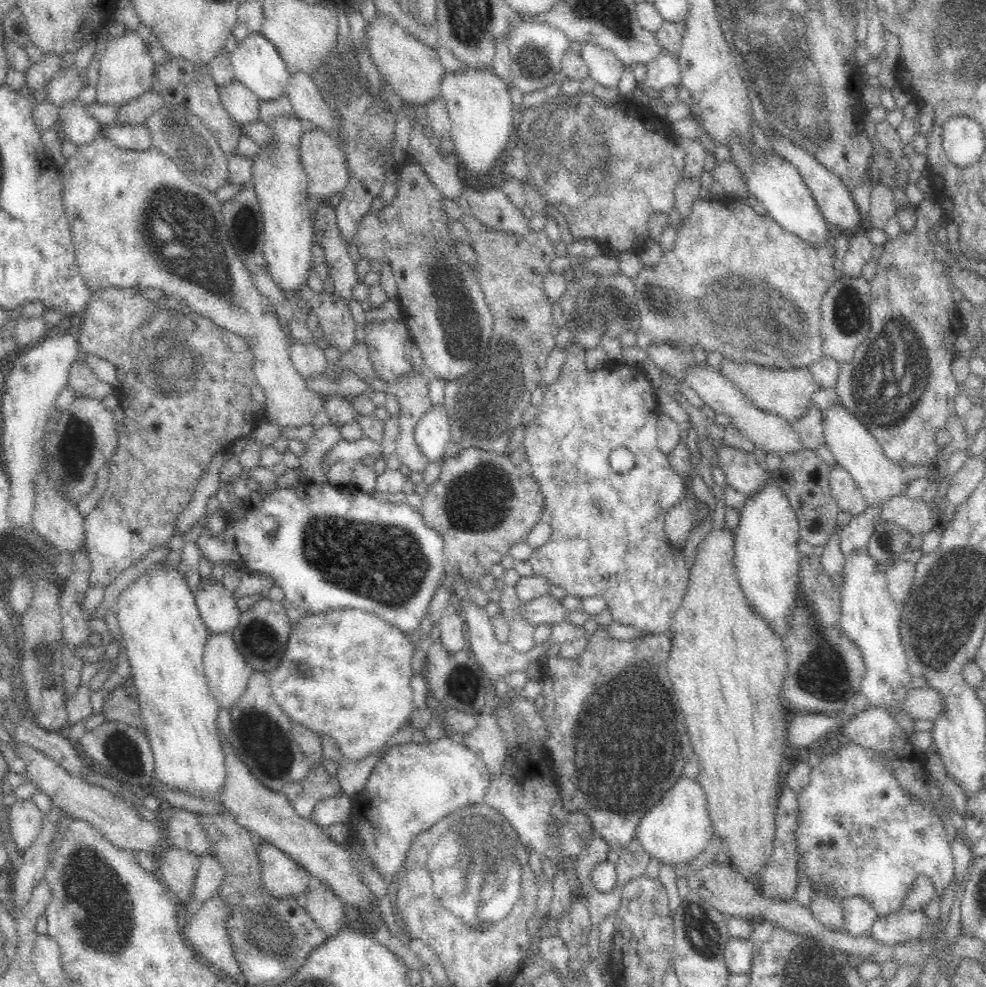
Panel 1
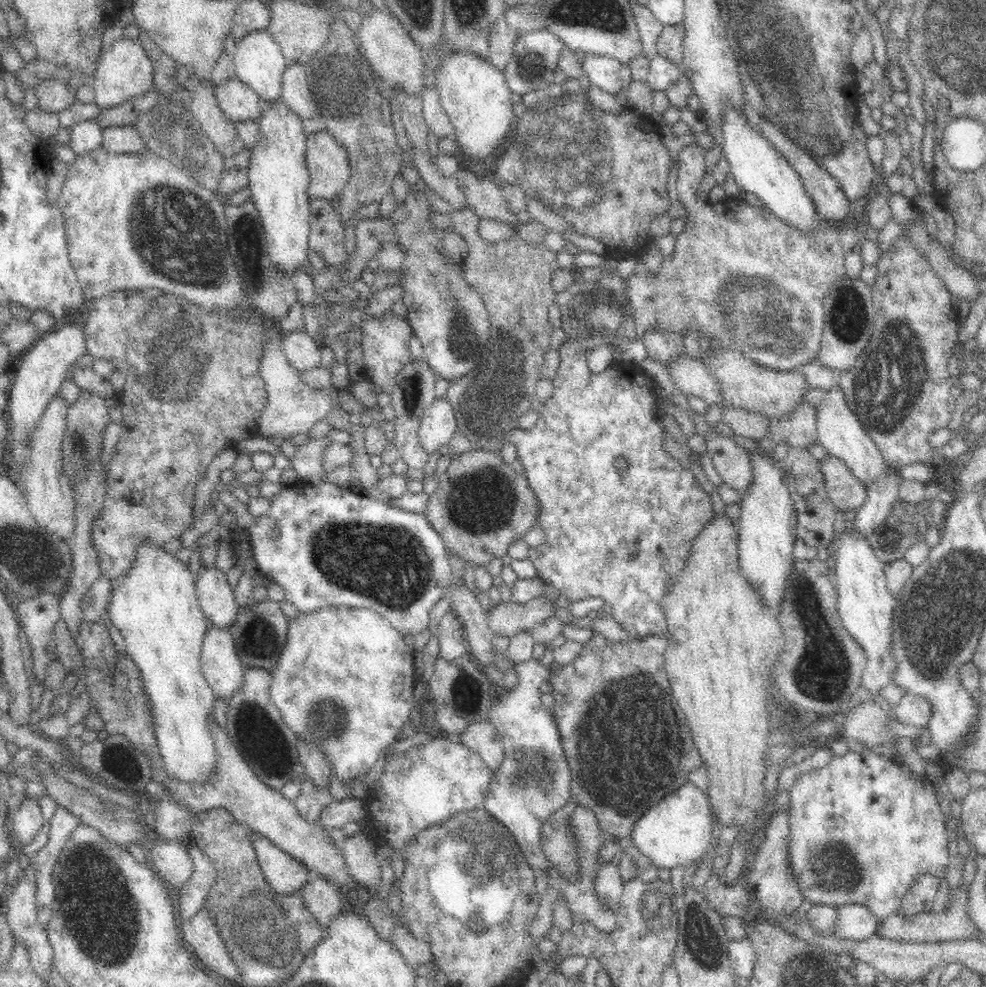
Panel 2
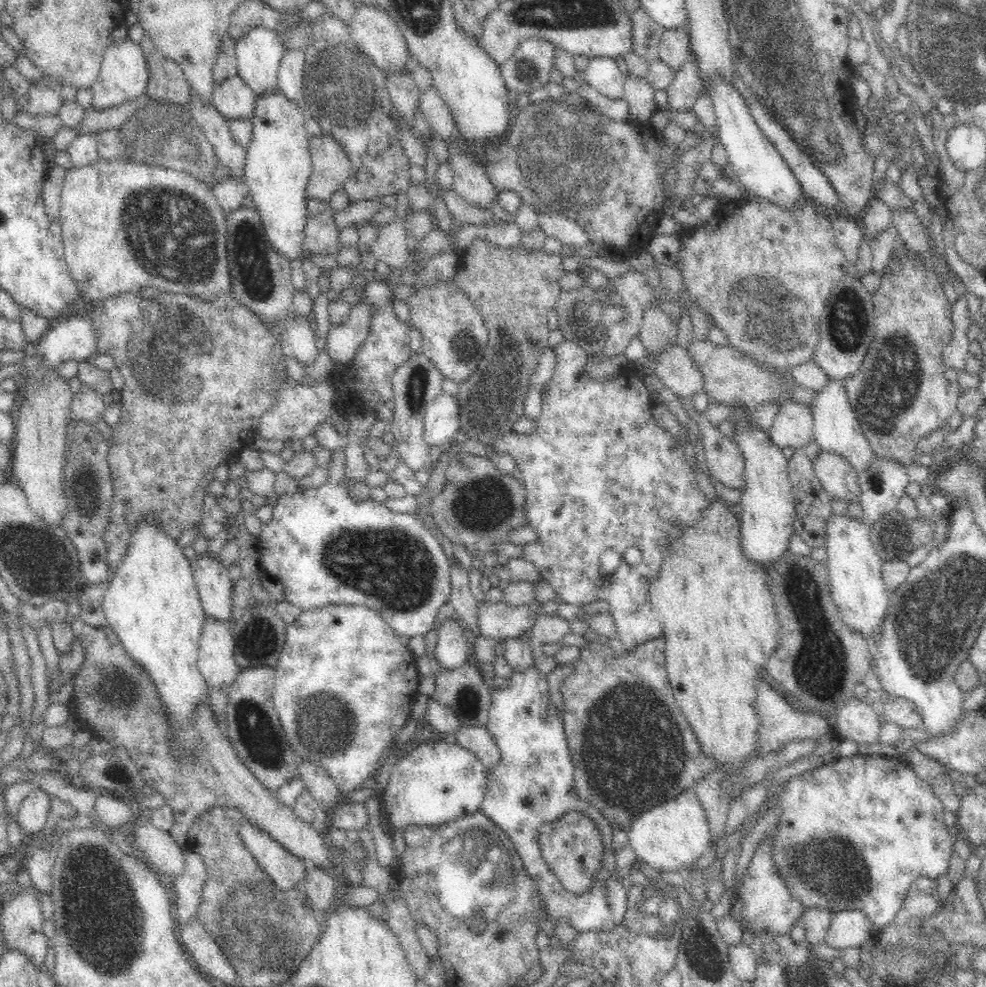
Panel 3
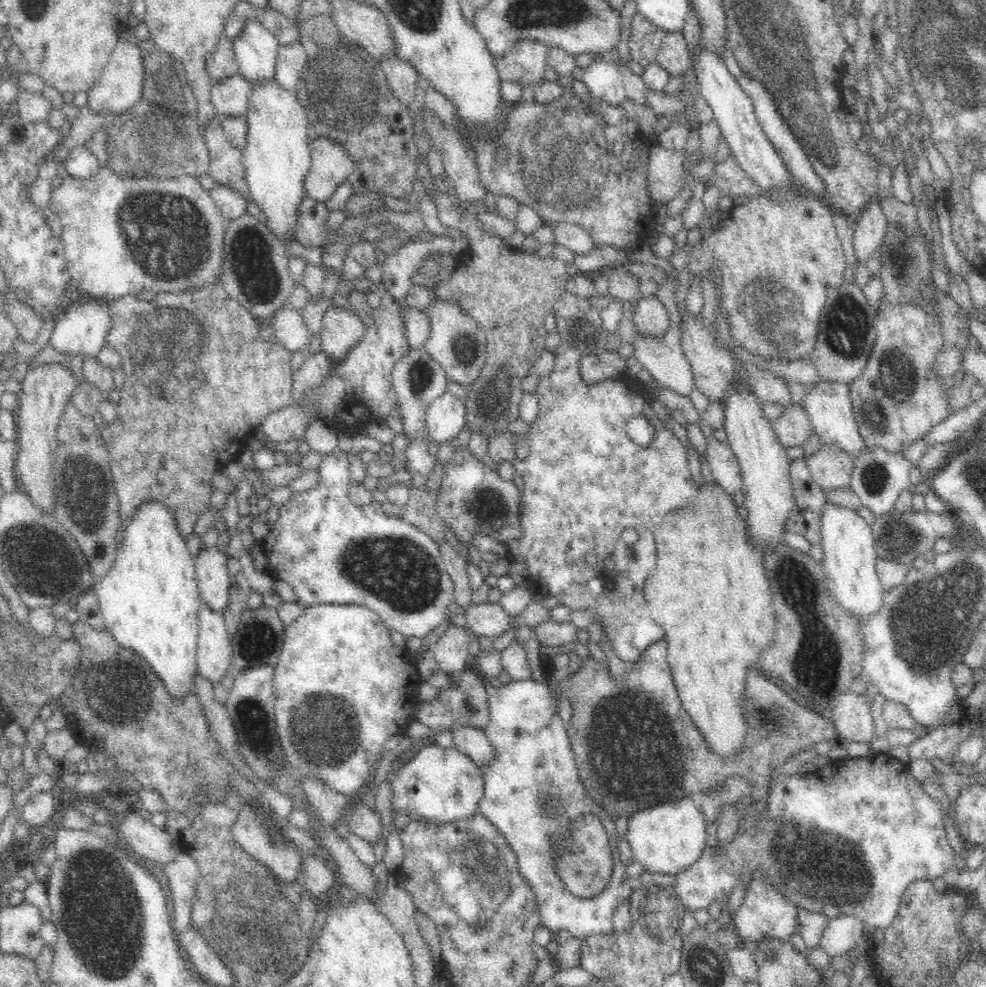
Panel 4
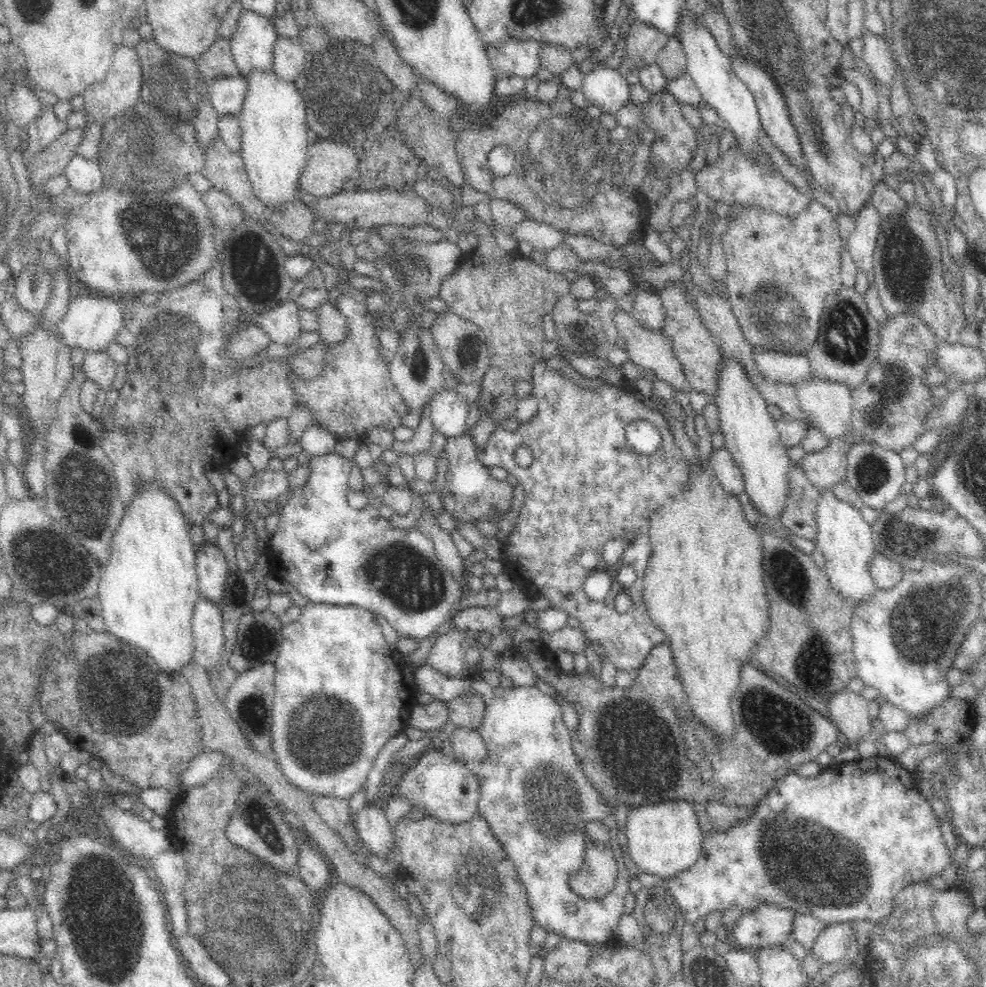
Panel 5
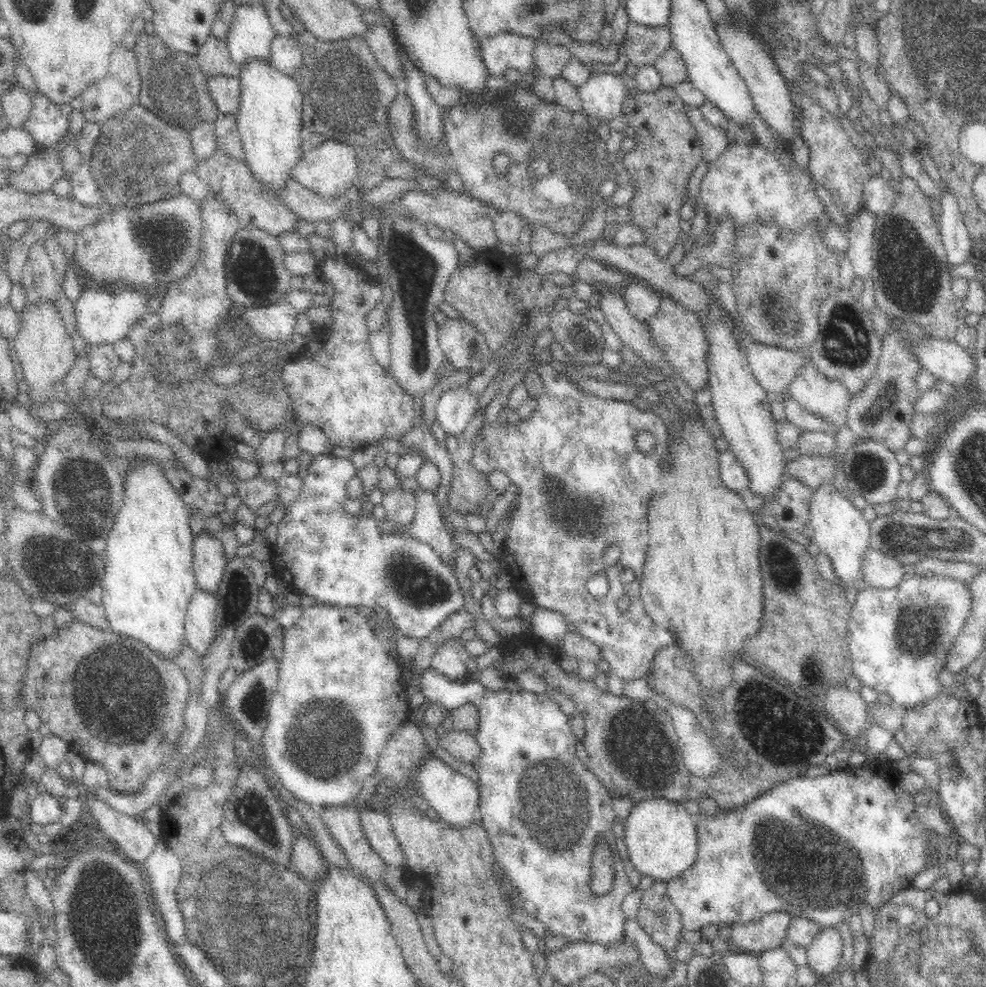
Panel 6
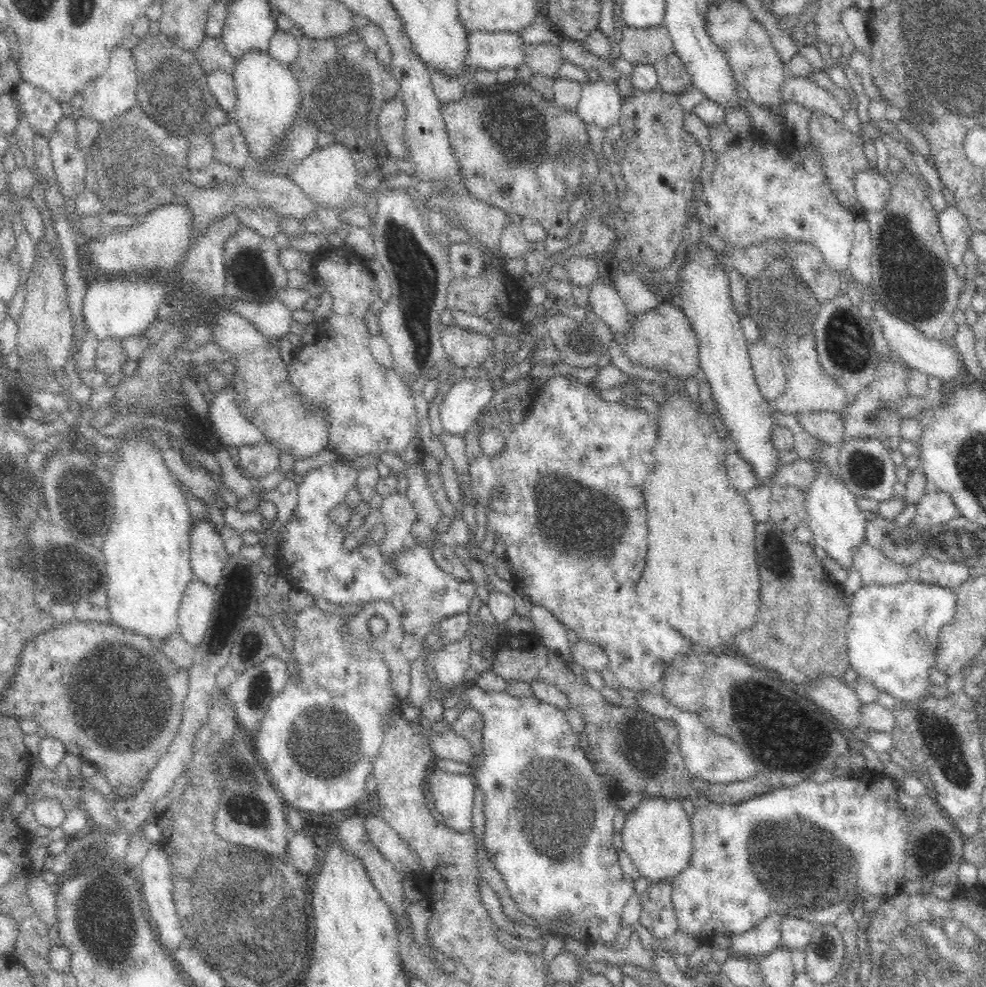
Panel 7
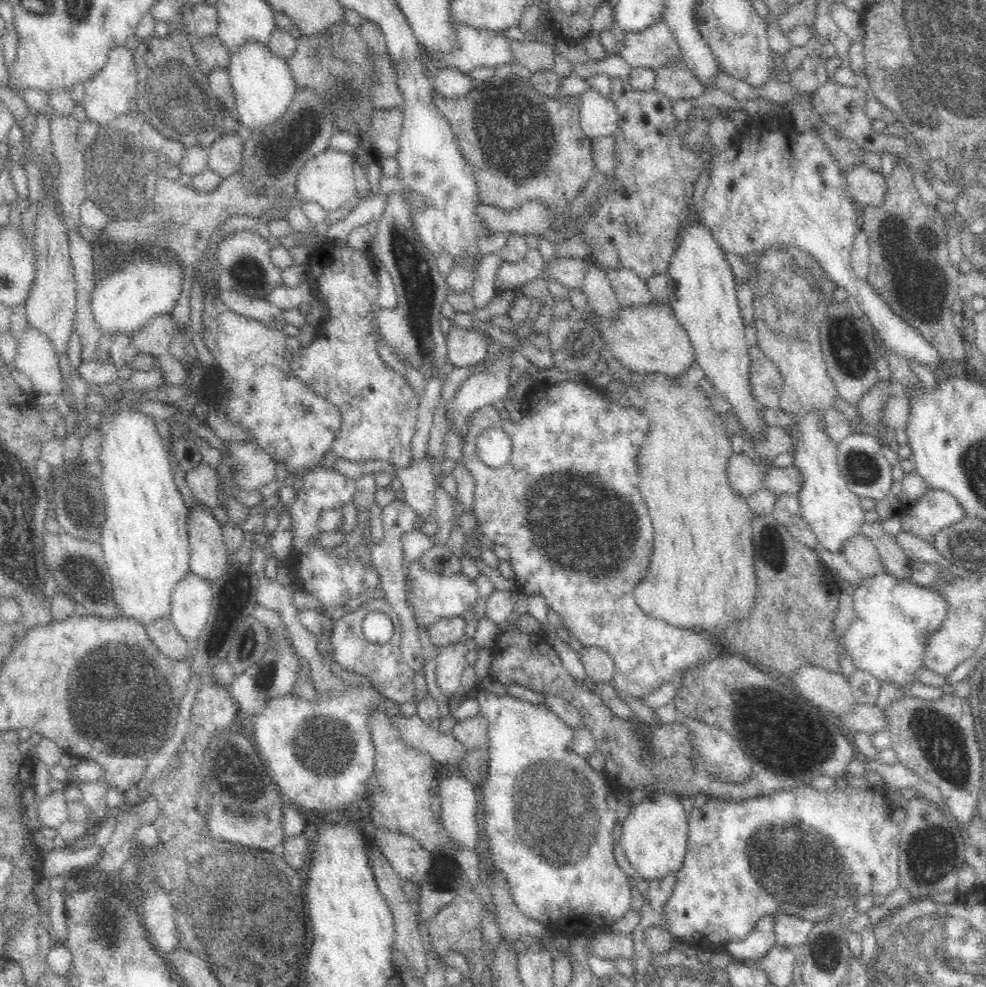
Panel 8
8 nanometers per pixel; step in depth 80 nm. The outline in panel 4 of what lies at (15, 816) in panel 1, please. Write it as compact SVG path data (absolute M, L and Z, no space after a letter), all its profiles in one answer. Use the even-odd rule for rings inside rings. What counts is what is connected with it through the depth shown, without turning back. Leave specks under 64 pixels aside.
M53 790L36 792L21 808L21 818L28 829L38 828L55 816L59 803L57 794Z

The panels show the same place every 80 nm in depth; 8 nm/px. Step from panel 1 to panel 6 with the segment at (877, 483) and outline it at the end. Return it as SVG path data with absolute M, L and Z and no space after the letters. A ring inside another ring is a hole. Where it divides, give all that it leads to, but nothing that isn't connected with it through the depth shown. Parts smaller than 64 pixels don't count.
M805 346L800 351L802 358L805 358L805 364L798 370L792 382L788 384L783 395L776 395L770 400L773 418L776 422L786 420L785 402L790 399L790 401L796 401L803 410L832 421L834 425L838 425L838 429L841 429L846 423L847 411L851 401L850 393L841 382L826 378L826 375L818 370L811 357L811 346Z

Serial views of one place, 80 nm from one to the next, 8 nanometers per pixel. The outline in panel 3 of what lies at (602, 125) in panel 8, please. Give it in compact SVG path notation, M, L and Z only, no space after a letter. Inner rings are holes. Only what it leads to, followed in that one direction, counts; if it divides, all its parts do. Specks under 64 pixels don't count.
M590 59L586 69L581 73L585 77L584 83L596 93L597 97L608 97L610 100L623 99L625 76L614 59Z

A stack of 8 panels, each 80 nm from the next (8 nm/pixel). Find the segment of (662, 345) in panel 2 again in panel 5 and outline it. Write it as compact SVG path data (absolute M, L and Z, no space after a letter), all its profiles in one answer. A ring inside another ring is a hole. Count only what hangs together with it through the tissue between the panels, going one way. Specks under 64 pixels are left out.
M639 281L631 295L634 301L629 313L633 319L646 328L660 331L664 324L664 307L660 293L649 287L644 289L644 285Z

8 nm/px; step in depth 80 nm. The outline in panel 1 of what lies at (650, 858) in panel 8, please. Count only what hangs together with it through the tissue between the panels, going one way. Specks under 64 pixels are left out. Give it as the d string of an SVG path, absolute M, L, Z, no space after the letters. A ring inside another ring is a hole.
M686 777L664 793L664 796L648 809L641 818L635 832L635 845L641 845L651 859L660 863L684 866L692 858L702 854L710 844L713 835L712 821L709 815L707 798L701 784Z

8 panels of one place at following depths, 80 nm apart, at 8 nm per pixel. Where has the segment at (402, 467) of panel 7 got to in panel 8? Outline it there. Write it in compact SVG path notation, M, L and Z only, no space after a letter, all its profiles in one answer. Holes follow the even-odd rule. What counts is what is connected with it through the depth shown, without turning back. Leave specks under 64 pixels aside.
M426 452L426 456L422 460L414 461L414 464L408 470L397 470L398 486L406 493L405 502L414 509L417 514L420 514L415 524L420 528L425 522L433 520L433 503L436 489L435 474L433 472L433 457Z

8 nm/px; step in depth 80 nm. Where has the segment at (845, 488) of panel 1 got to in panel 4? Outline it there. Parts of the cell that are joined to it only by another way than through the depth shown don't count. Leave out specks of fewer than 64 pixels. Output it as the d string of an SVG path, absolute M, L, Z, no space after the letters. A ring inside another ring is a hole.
M824 445L815 454L806 456L805 462L811 478L825 494L849 487L853 460L840 447Z

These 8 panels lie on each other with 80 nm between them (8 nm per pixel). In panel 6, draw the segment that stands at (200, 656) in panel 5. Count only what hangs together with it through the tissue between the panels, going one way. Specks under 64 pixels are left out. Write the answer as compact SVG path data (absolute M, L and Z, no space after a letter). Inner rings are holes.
M197 584L192 598L186 604L184 614L184 638L190 648L198 655L204 654L208 644L214 638L214 616L217 611L217 599Z

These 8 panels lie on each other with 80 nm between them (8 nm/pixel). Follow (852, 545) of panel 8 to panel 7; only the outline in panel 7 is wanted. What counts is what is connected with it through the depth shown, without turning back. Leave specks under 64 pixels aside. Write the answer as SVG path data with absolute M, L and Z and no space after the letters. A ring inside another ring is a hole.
M862 538L862 542L858 542L858 546L854 546L854 548L853 569L860 573L863 586L868 584L898 584L898 582L908 580L909 566L896 565L865 538Z

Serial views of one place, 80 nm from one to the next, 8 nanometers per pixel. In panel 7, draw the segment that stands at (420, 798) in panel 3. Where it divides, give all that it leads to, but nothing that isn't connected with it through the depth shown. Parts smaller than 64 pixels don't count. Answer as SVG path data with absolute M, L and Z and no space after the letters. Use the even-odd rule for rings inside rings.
M432 766L426 793L442 814L447 828L462 834L472 833L472 805L476 794L472 776L447 773Z

